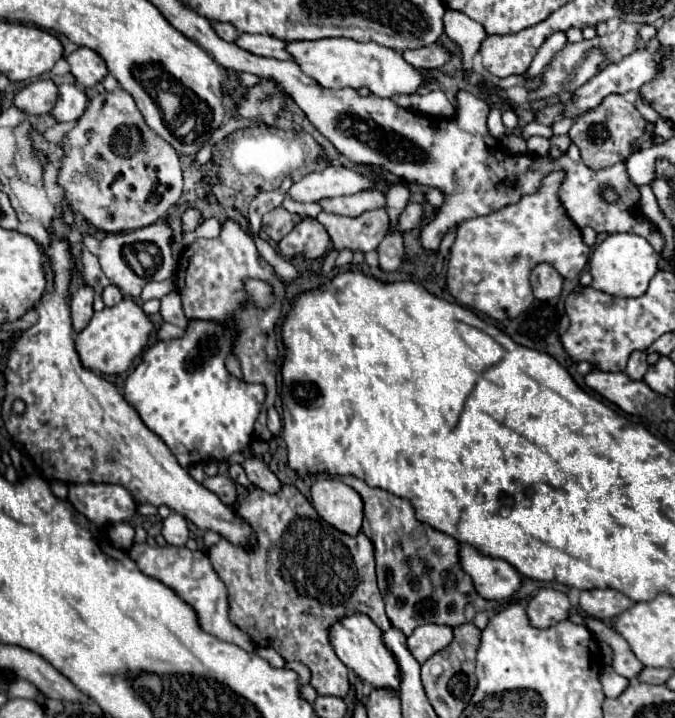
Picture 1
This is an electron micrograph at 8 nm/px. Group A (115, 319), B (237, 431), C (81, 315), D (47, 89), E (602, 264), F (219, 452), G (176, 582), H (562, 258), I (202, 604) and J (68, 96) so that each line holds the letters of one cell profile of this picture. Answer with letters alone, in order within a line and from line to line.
A
B F
C
D
E
G I
H
J

